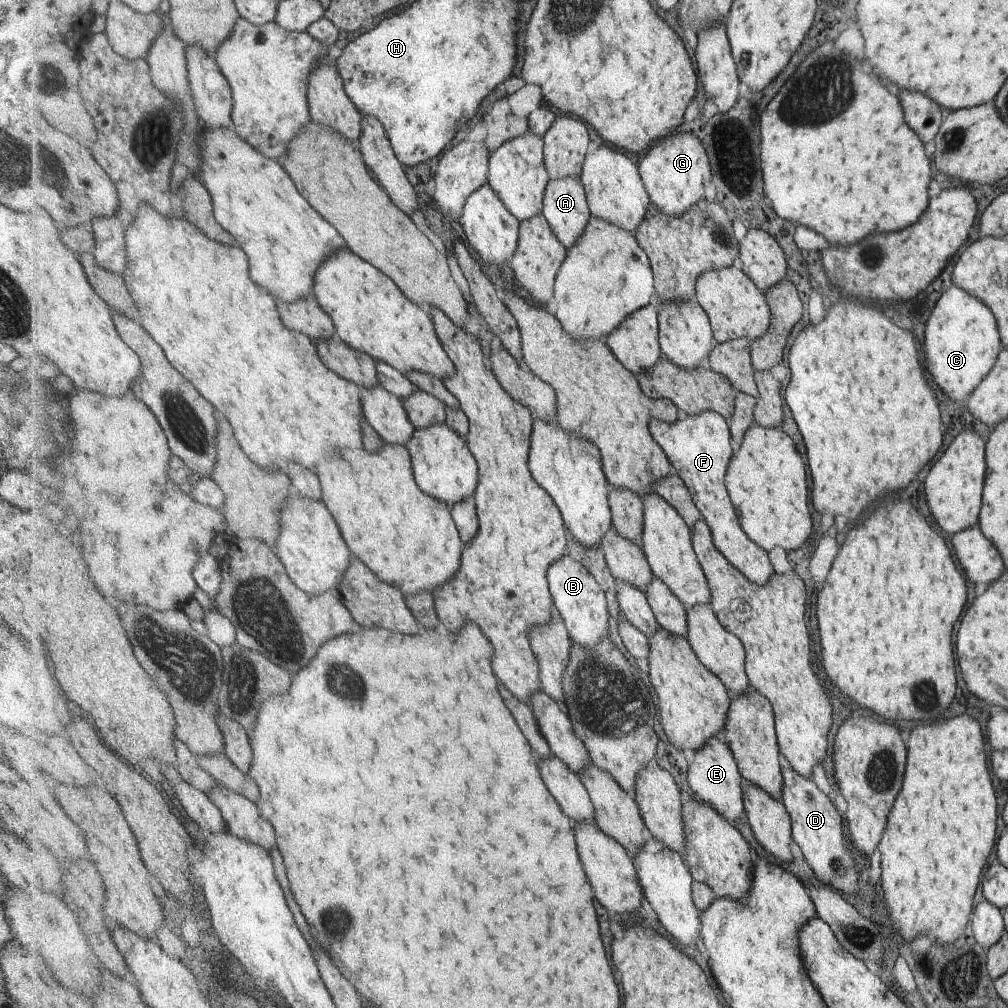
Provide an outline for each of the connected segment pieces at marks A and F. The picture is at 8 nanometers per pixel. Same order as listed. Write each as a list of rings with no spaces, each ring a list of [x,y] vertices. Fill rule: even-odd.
[[[581,177],[550,179],[544,196],[544,215],[567,249],[584,235],[592,212]]]
[[[703,411],[699,415],[681,414],[672,423],[661,419],[651,420],[650,431],[664,448],[674,471],[683,479],[703,518],[712,528],[716,547],[749,580],[758,585],[767,584],[774,573],[769,554],[744,531],[726,485],[728,466],[735,451],[728,420],[715,411]]]

